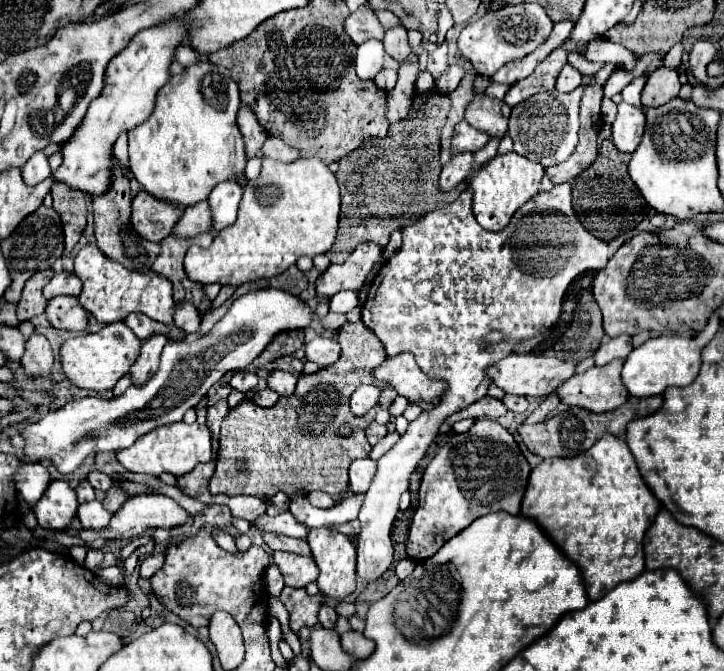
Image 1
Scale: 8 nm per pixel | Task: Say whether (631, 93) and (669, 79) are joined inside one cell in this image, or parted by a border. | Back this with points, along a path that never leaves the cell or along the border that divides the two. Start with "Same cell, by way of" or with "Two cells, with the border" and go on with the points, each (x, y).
Two cells, with the border (643, 108), (641, 104), (640, 95), (643, 91), (643, 88), (645, 87), (647, 76)

